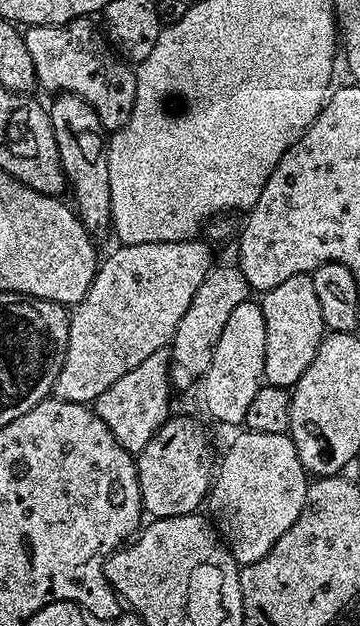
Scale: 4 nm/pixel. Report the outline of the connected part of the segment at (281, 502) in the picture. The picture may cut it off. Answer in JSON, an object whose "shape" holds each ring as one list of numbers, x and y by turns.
{"shape":[[249,430,241,431,231,443,227,453,224,455,222,461,220,458,214,482,210,488,210,494,207,498,207,509,210,509,210,518,214,521,220,536,226,541,229,550,232,551,232,557,237,561,238,566,244,567,251,563,258,562,263,555,267,555,278,539,298,521,299,515,302,513,303,507,306,505,306,491,309,486,309,475,302,467,302,461,298,457,298,452,295,451,294,441,290,439,286,433,273,432,251,432]]}

